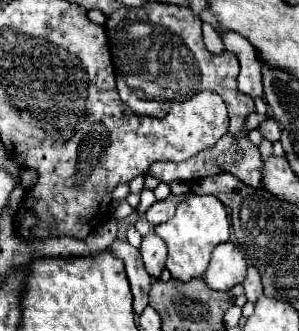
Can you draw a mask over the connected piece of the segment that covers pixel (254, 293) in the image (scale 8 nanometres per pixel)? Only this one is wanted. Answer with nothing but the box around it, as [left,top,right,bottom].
[242,267,263,303]

